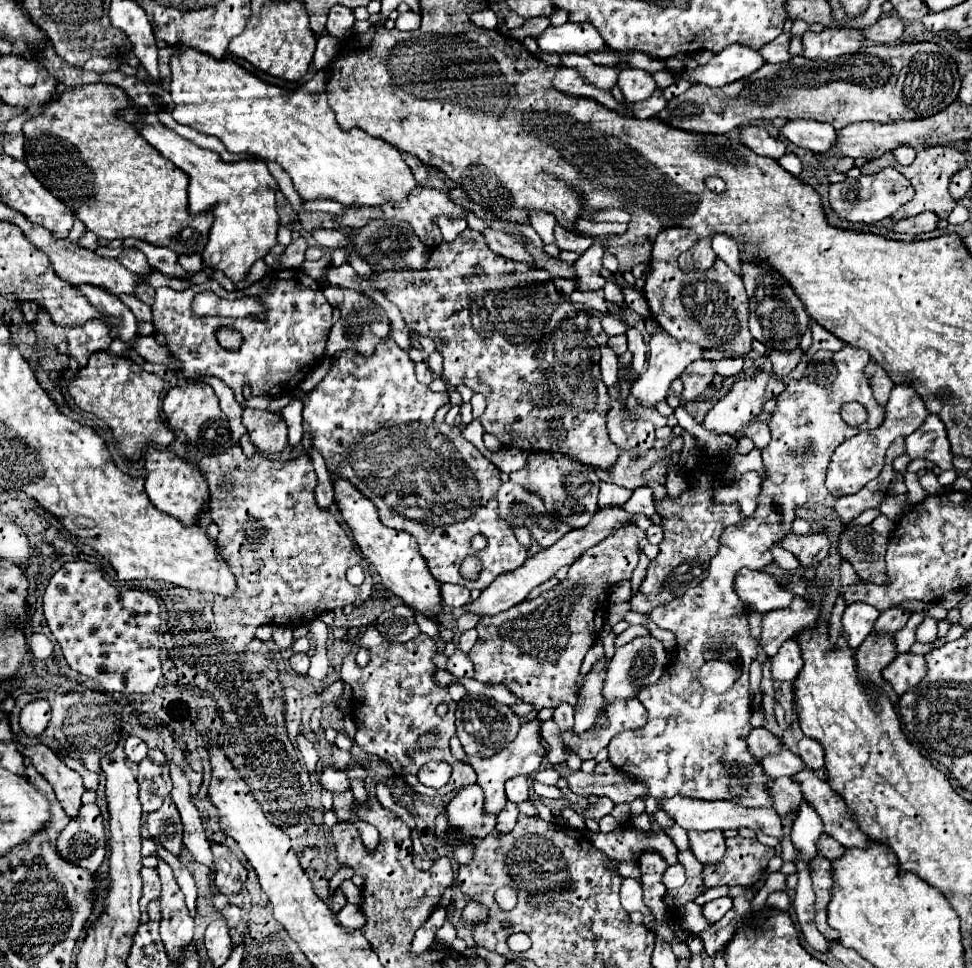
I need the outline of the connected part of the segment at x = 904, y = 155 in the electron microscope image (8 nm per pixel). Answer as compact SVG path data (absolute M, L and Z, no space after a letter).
M901 145L897 151L895 151L895 157L897 157L897 161L901 163L901 165L909 165L909 163L913 163L913 159L915 159L915 149L913 147L909 147L909 145Z

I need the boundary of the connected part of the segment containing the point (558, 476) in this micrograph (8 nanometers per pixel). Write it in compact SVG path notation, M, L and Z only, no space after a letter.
M531 453L527 459L527 465L515 473L509 475L509 479L521 487L525 487L529 493L535 493L543 499L547 511L561 519L563 523L569 523L571 527L585 527L589 519L597 511L597 493L601 479L593 469L581 469L581 463L571 459L553 459L549 453Z

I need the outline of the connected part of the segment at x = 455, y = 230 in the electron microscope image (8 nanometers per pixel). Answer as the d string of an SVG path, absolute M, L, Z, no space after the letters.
M437 215L437 219L435 219L433 223L441 229L441 233L443 233L443 241L447 241L447 243L451 243L453 239L457 239L457 235L467 227L465 217L449 219L447 215L443 215L443 217L439 217L439 215Z

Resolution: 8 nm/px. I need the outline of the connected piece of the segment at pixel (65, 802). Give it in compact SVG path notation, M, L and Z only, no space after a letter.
M33 745L25 751L25 757L31 759L33 767L49 781L65 813L75 819L81 809L81 795L85 793L81 777L71 771L49 747Z

